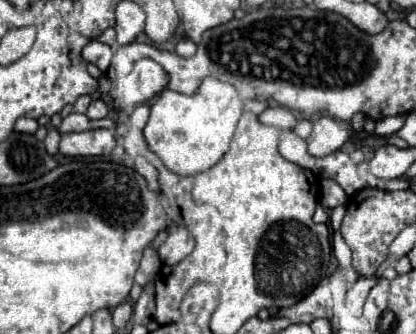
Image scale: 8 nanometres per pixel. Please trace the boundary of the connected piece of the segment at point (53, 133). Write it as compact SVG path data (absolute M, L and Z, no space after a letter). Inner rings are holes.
M51 128L49 134L47 134L47 138L43 140L43 144L45 144L45 148L47 148L47 152L49 152L51 156L55 156L57 150L59 150L59 138L61 138L61 134L59 134L55 128Z

